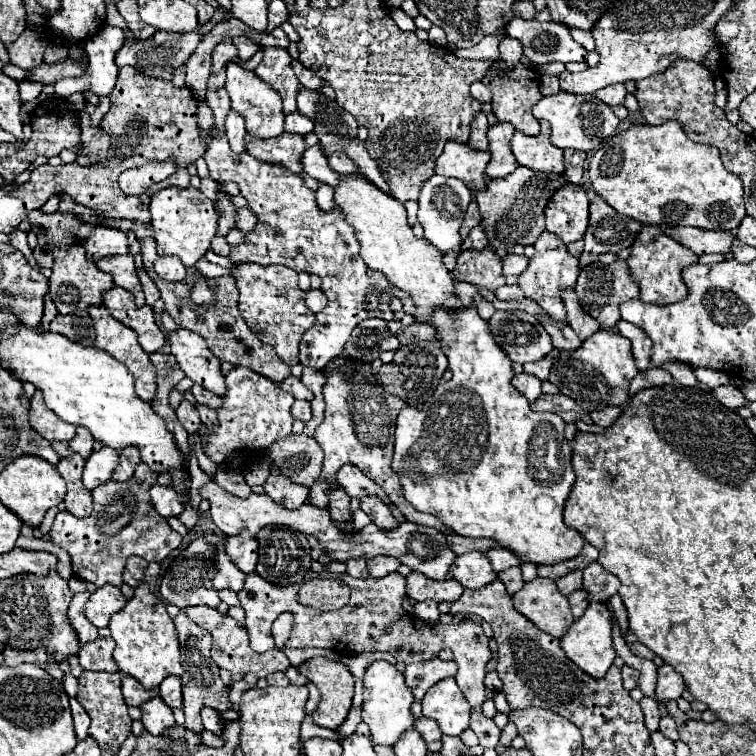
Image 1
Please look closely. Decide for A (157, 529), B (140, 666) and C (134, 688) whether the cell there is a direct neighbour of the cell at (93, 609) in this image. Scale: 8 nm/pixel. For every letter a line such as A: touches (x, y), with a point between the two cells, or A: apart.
A: touches (109, 583)
B: touches (116, 612)
C: apart

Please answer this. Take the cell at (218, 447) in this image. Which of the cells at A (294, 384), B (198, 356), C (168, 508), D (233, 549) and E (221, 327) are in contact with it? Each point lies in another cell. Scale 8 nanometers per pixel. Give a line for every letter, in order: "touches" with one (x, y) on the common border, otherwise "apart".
A: touches (287, 391)
B: touches (226, 387)
C: apart
D: apart
E: touches (258, 373)

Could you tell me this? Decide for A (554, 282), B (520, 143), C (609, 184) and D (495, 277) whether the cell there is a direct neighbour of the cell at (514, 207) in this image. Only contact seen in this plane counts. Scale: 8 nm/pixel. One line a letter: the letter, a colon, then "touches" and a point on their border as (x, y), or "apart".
A: touches (538, 237)
B: touches (540, 170)
C: apart
D: touches (495, 249)

